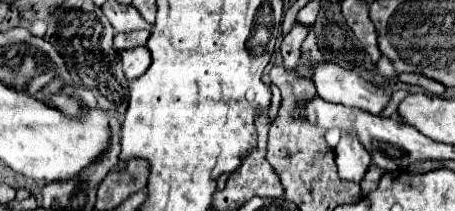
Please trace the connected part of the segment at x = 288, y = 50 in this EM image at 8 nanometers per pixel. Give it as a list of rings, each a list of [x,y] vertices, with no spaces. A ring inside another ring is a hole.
[[[296,24],[290,34],[284,36],[282,44],[280,44],[280,52],[282,52],[282,60],[284,60],[284,68],[286,70],[294,70],[298,66],[298,58],[300,58],[300,44],[304,42],[304,38],[308,36],[308,28]]]

